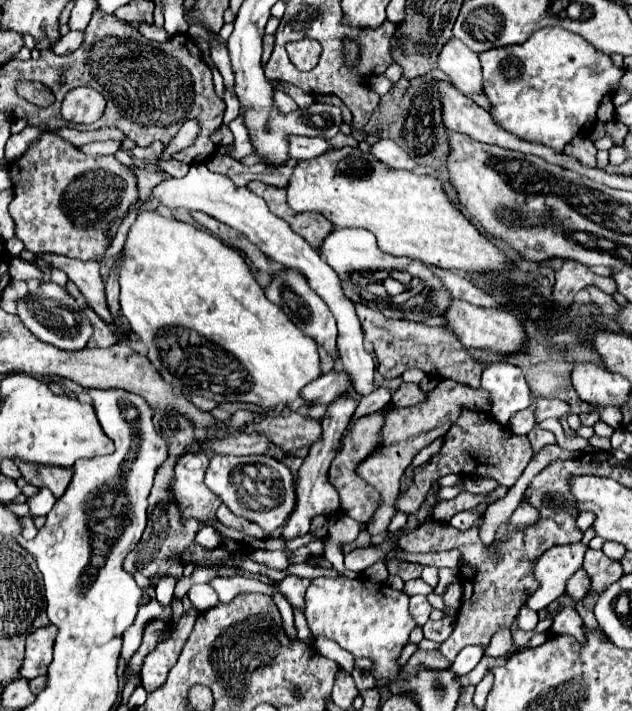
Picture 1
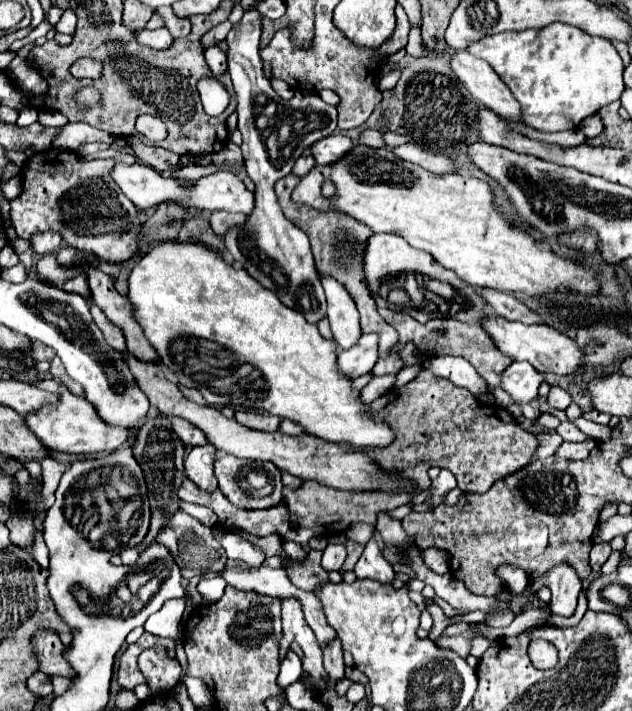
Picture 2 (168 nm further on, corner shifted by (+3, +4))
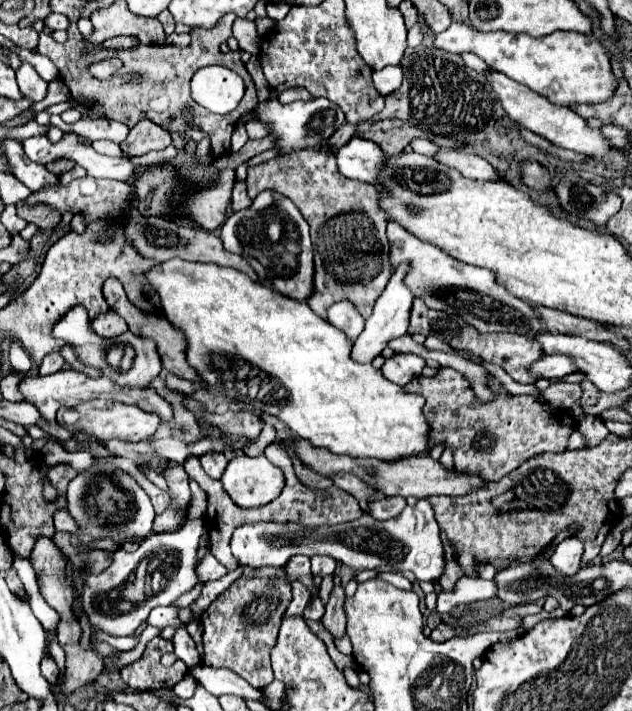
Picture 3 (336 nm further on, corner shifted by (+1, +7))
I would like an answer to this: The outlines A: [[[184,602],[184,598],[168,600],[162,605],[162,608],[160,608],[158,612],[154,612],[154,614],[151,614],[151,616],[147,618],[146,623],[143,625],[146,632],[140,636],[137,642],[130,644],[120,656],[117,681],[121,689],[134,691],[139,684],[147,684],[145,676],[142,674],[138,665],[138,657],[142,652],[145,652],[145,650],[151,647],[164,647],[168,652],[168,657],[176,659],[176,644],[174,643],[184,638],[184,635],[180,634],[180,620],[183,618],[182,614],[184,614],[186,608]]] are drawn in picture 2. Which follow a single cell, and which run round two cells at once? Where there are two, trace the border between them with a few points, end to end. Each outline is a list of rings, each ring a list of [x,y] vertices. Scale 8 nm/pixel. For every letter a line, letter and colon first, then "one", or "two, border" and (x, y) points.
A: two, border (146, 632), (169, 638), (174, 642)

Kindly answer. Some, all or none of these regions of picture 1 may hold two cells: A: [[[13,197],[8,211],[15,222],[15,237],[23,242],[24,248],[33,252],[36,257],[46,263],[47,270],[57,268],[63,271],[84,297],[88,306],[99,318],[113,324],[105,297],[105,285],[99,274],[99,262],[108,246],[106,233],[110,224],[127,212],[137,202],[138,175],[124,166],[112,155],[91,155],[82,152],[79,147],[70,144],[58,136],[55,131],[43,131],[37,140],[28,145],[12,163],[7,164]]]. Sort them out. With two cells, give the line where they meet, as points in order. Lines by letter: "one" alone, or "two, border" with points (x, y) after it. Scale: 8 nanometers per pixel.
A: two, border (36, 255), (39, 252), (52, 252), (78, 259), (94, 259), (97, 261)

